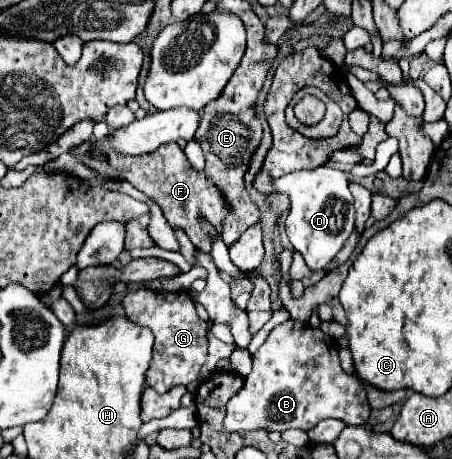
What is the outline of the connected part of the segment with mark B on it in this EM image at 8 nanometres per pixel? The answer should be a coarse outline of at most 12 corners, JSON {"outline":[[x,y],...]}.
{"outline":[[288,320],[226,406],[238,430],[366,424],[336,340]]}

